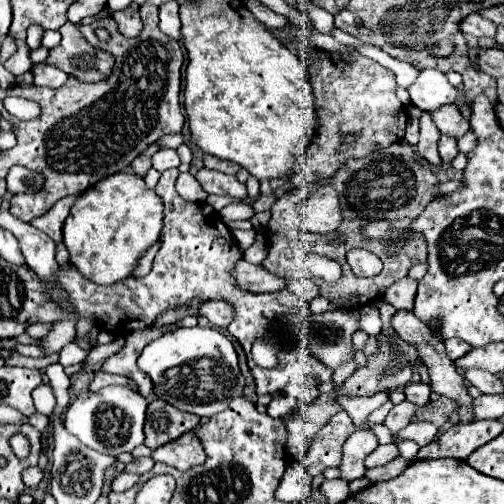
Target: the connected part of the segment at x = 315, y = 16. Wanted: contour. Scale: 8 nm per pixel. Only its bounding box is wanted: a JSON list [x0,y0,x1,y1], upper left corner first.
[307,4,335,34]

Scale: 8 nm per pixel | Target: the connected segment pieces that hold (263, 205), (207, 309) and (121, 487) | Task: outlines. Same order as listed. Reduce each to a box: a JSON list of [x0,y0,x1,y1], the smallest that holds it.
[[251,192,277,212],[201,300,233,326],[111,472,139,492]]

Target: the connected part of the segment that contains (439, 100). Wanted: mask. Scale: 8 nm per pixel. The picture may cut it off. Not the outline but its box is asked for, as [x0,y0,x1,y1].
[409,70,459,110]

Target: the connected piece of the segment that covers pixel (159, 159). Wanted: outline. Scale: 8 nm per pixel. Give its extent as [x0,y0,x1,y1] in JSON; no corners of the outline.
[153,150,181,172]

